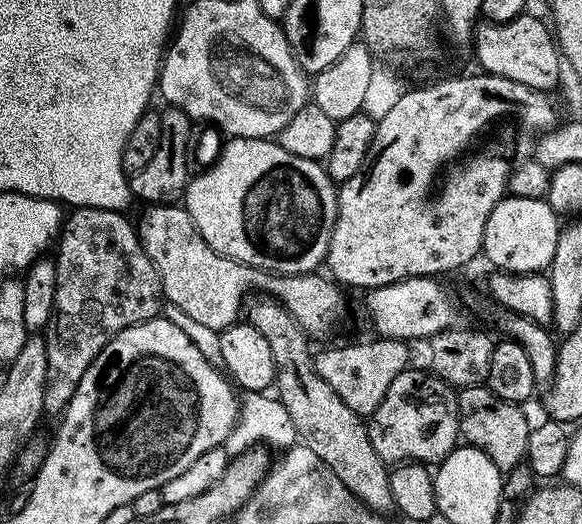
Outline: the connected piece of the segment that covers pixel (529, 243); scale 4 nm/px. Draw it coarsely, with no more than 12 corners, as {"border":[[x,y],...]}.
{"border":[[504,196],[487,220],[499,271],[546,270],[560,218]]}

